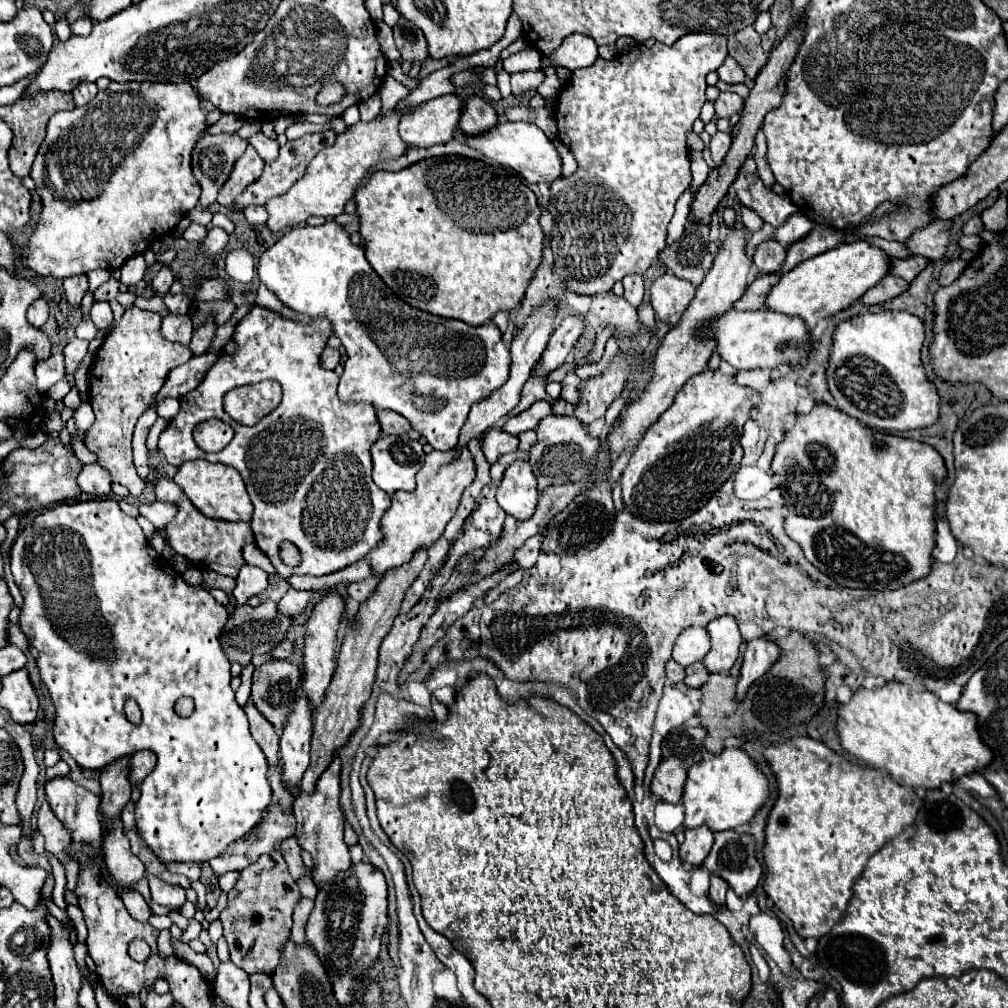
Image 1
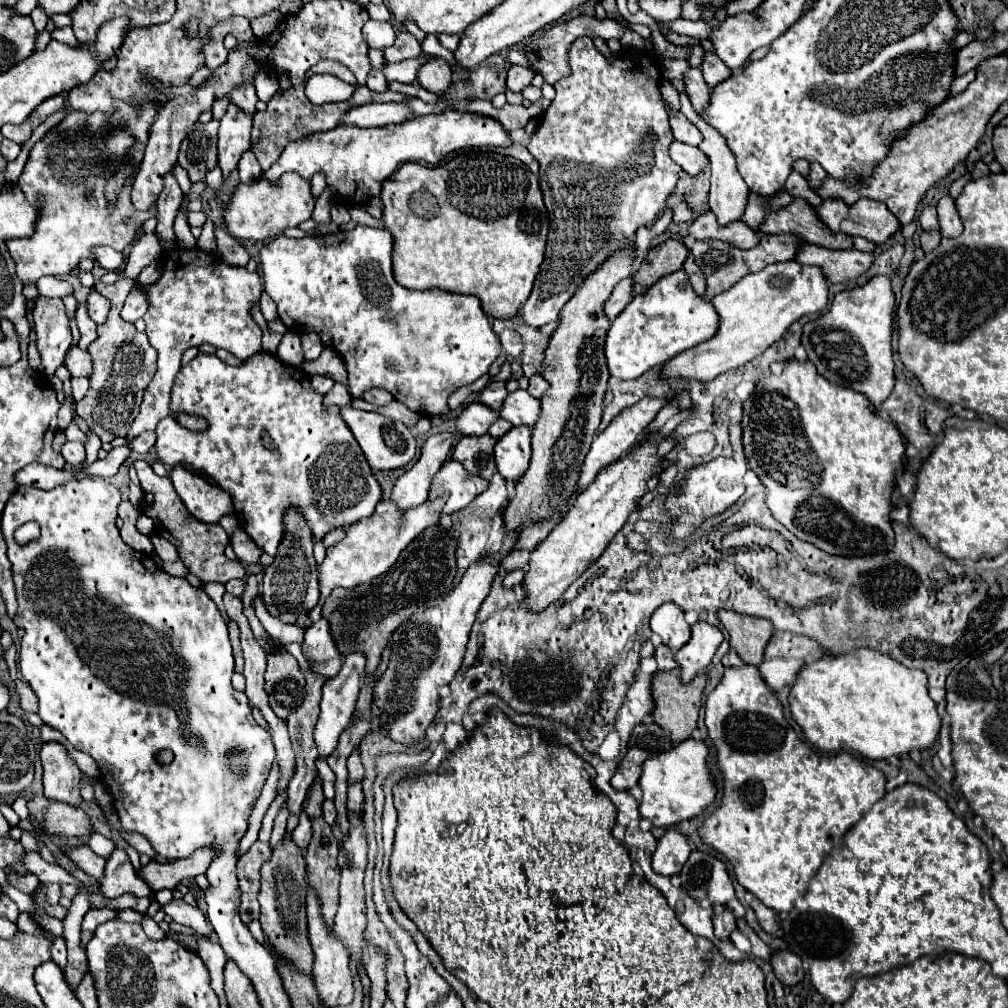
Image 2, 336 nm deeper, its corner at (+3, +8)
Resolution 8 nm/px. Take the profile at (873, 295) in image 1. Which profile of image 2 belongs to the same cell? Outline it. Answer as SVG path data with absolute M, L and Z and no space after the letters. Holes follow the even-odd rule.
M805 244L799 248L797 258L801 264L815 264L823 268L823 274L829 282L857 282L863 274L867 274L873 266L875 256L859 250L829 250L813 244Z

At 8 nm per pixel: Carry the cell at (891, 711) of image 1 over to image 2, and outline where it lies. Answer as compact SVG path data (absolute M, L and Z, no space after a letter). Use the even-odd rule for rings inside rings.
M869 648L851 650L841 656L821 658L813 664L805 664L791 688L789 704L795 722L803 728L805 738L813 746L825 752L857 752L871 760L883 760L891 756L901 758L911 750L927 750L935 744L941 730L937 704L927 692L927 674L921 670L909 670L889 654Z

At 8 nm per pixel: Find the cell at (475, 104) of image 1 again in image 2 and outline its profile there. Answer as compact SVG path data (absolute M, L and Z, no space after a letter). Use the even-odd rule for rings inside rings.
M431 58L431 60L433 62L427 62L419 70L419 84L429 92L445 94L453 84L453 72L445 60L441 58Z

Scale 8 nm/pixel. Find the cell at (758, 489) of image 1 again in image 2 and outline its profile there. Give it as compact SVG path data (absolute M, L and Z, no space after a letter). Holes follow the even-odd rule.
M715 458L709 464L701 464L689 470L681 494L667 500L667 510L679 520L679 524L675 524L673 528L673 536L675 538L689 536L705 518L719 514L727 510L731 504L735 504L745 492L745 482L743 482L745 472L747 472L747 462L743 460L739 462L735 458Z

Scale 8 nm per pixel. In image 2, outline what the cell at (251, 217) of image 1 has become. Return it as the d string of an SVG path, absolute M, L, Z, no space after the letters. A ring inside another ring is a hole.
M247 150L241 156L237 170L239 170L239 180L243 184L253 184L253 182L257 182L261 178L261 168L257 166L257 160L253 158L253 152L251 150Z

